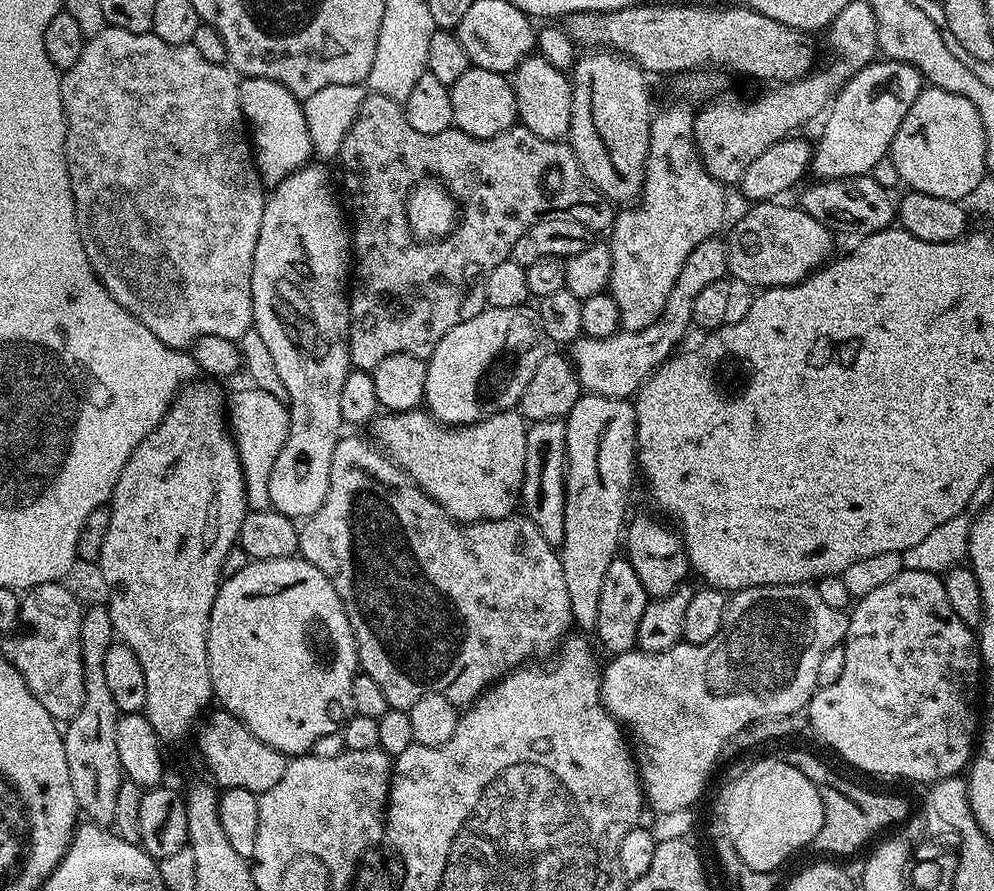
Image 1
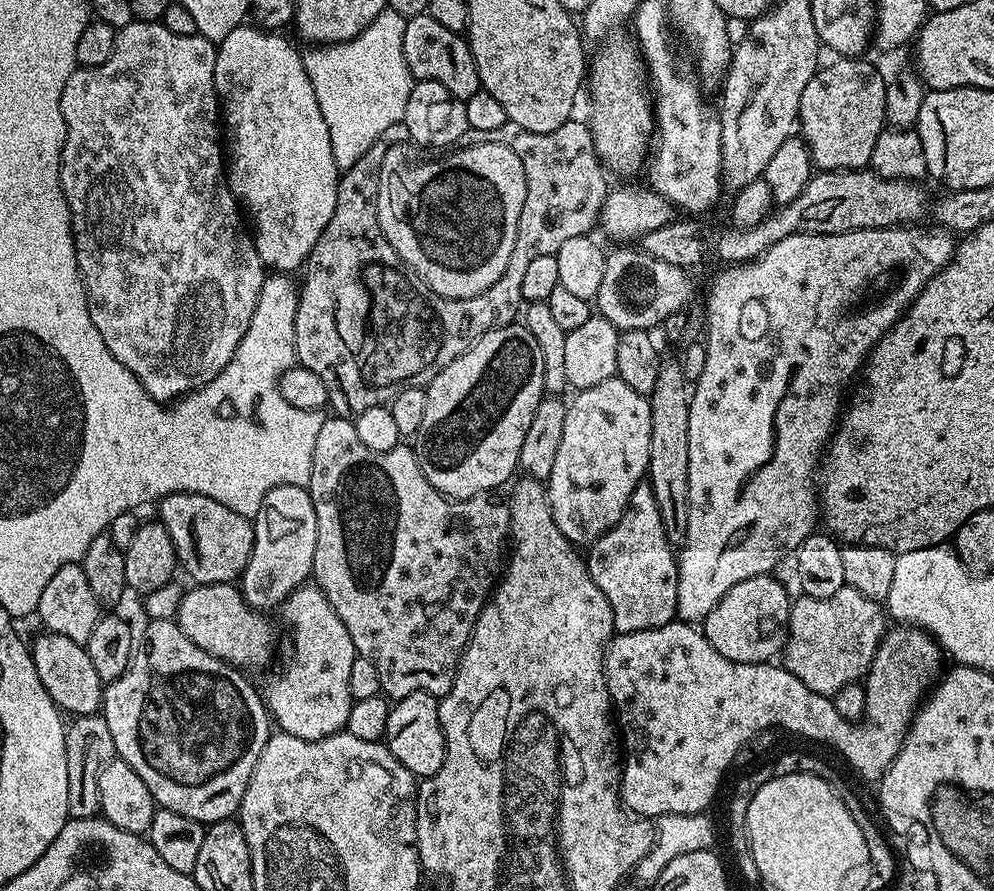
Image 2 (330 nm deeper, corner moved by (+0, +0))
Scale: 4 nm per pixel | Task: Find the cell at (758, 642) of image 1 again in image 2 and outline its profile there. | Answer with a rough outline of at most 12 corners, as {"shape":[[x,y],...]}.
{"shape":[[847,586],[788,609],[782,667],[829,698],[863,681],[881,601]]}

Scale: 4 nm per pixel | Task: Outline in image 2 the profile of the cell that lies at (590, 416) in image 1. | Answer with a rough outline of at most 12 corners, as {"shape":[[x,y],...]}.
{"shape":[[618,378],[567,401],[546,481],[554,526],[591,546],[650,458],[650,400]]}

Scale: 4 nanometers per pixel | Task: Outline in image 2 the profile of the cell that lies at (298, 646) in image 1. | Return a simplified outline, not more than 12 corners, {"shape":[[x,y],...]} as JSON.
{"shape":[[235,583],[185,591],[176,623],[206,654],[264,668],[276,628]]}

